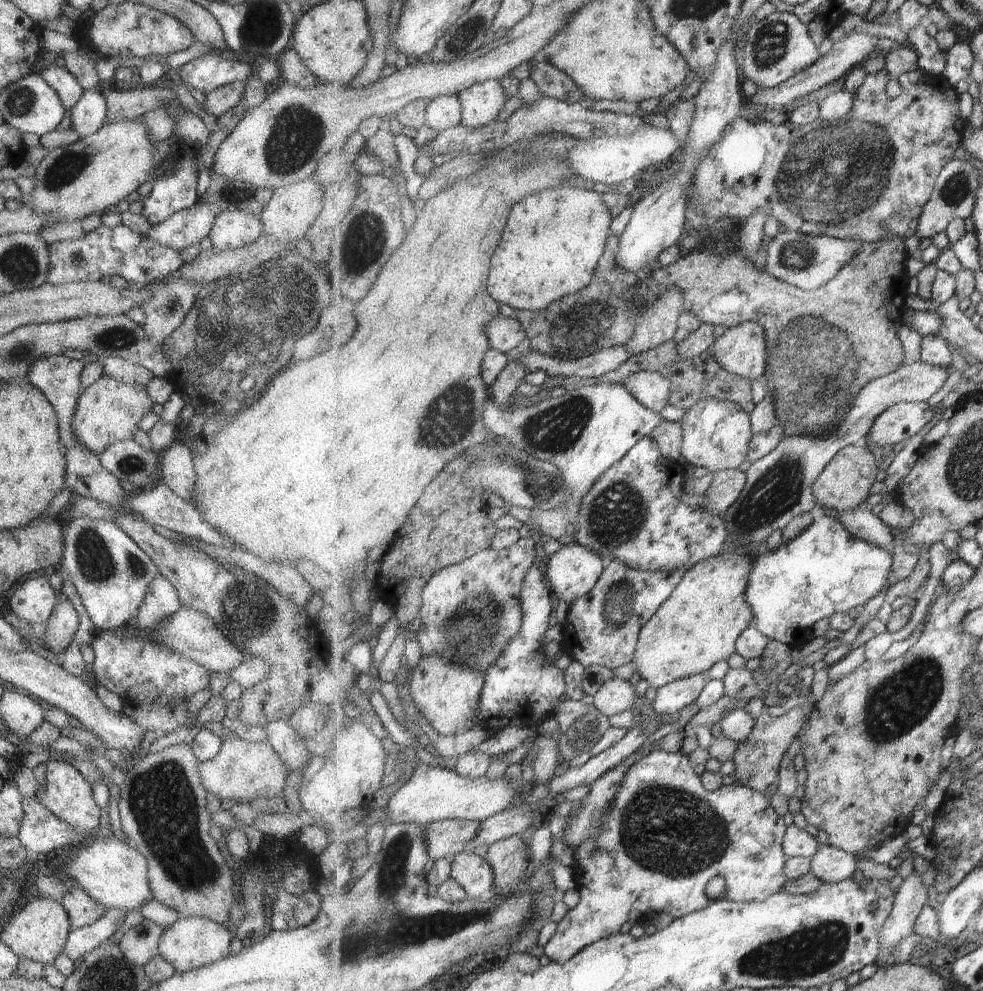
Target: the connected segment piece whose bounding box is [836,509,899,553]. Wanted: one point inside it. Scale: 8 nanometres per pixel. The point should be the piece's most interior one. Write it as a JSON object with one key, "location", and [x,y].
{"location":[864,524]}

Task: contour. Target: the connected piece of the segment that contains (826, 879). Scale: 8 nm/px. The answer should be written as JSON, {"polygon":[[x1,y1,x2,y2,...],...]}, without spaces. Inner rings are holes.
{"polygon":[[820,844,819,850,812,856,811,874,823,883,838,883,850,879,857,870,858,860,835,845]]}

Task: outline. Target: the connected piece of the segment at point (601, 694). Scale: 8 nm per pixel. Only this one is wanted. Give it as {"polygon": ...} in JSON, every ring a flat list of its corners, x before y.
{"polygon":[[617,677,605,682,599,692,594,694,594,705,608,717,635,708,638,701,639,698,633,684]]}

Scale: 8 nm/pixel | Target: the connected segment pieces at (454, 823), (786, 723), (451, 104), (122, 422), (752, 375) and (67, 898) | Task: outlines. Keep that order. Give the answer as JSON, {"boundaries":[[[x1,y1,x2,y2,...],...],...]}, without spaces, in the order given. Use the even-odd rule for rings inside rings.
{"boundaries":[[[467,819,435,821,424,834,428,855,436,861,453,858,465,851,464,848,479,834,481,823]],[[803,704,793,708,780,717,771,716,762,710,756,719,750,739,738,744,737,752,732,758,736,782,740,785,750,786,762,792,769,800,775,792,780,790,780,766,789,746,797,738,803,726,805,716,811,714,815,704],[801,707,801,708,800,708]],[[441,95,428,102,426,122,437,133,461,125,462,101,460,96]],[[101,375,95,382,80,391,71,421,76,439,93,454,100,453,108,444,131,439,141,418,150,412,153,403,145,385,133,385]],[[746,321,736,327,728,327,725,332,716,338,711,350,714,357,733,374,750,380,763,380,768,366,766,332,761,323]],[[79,886,67,890,59,903,67,913,69,930,90,925,108,909,106,906,96,903]]]}

